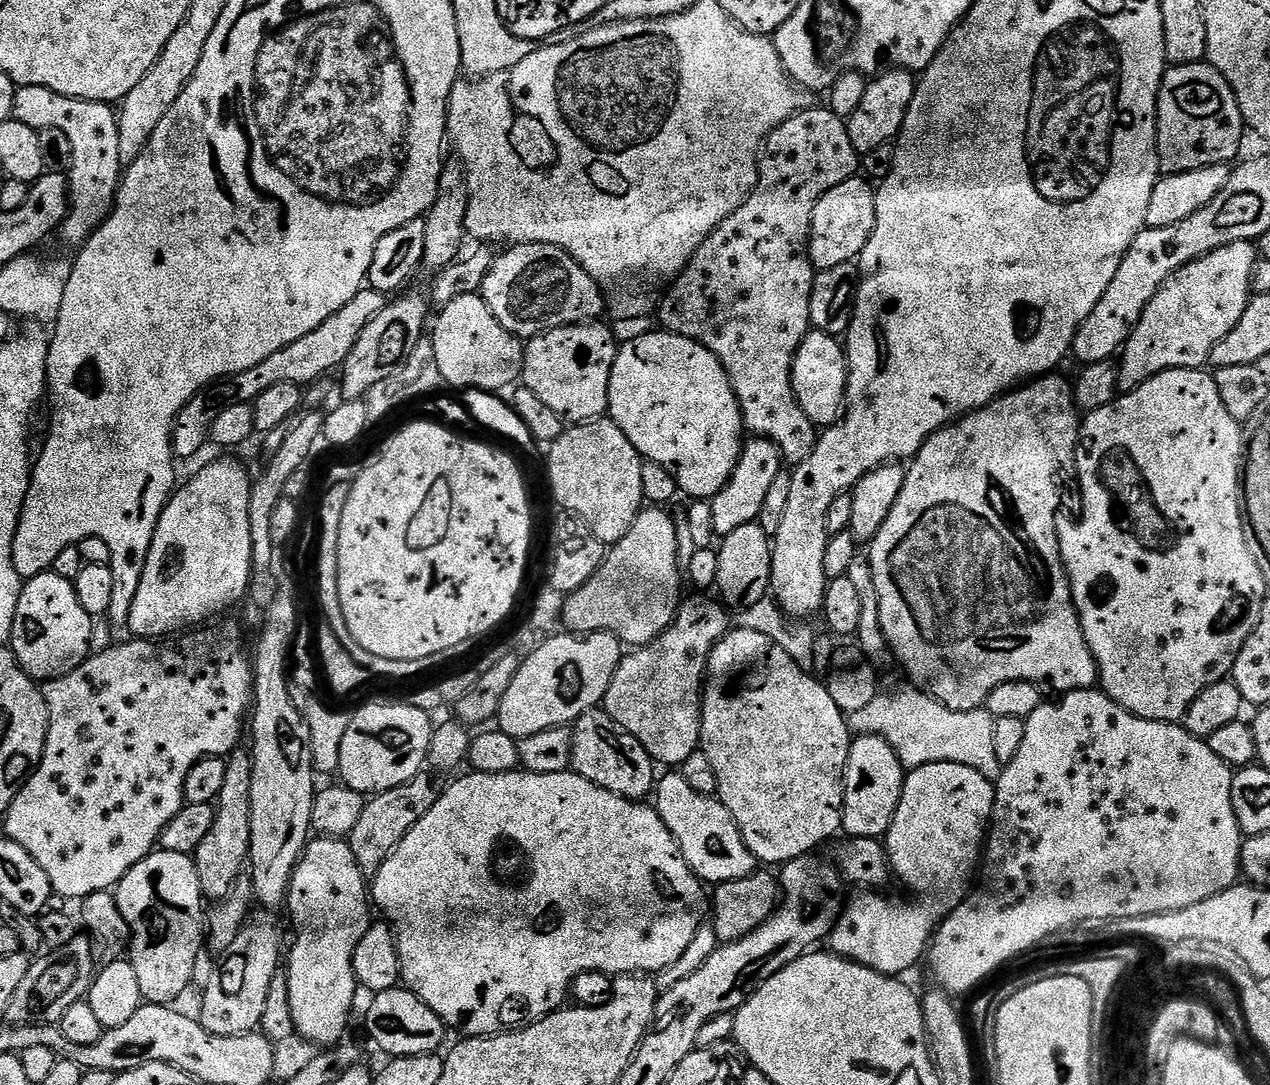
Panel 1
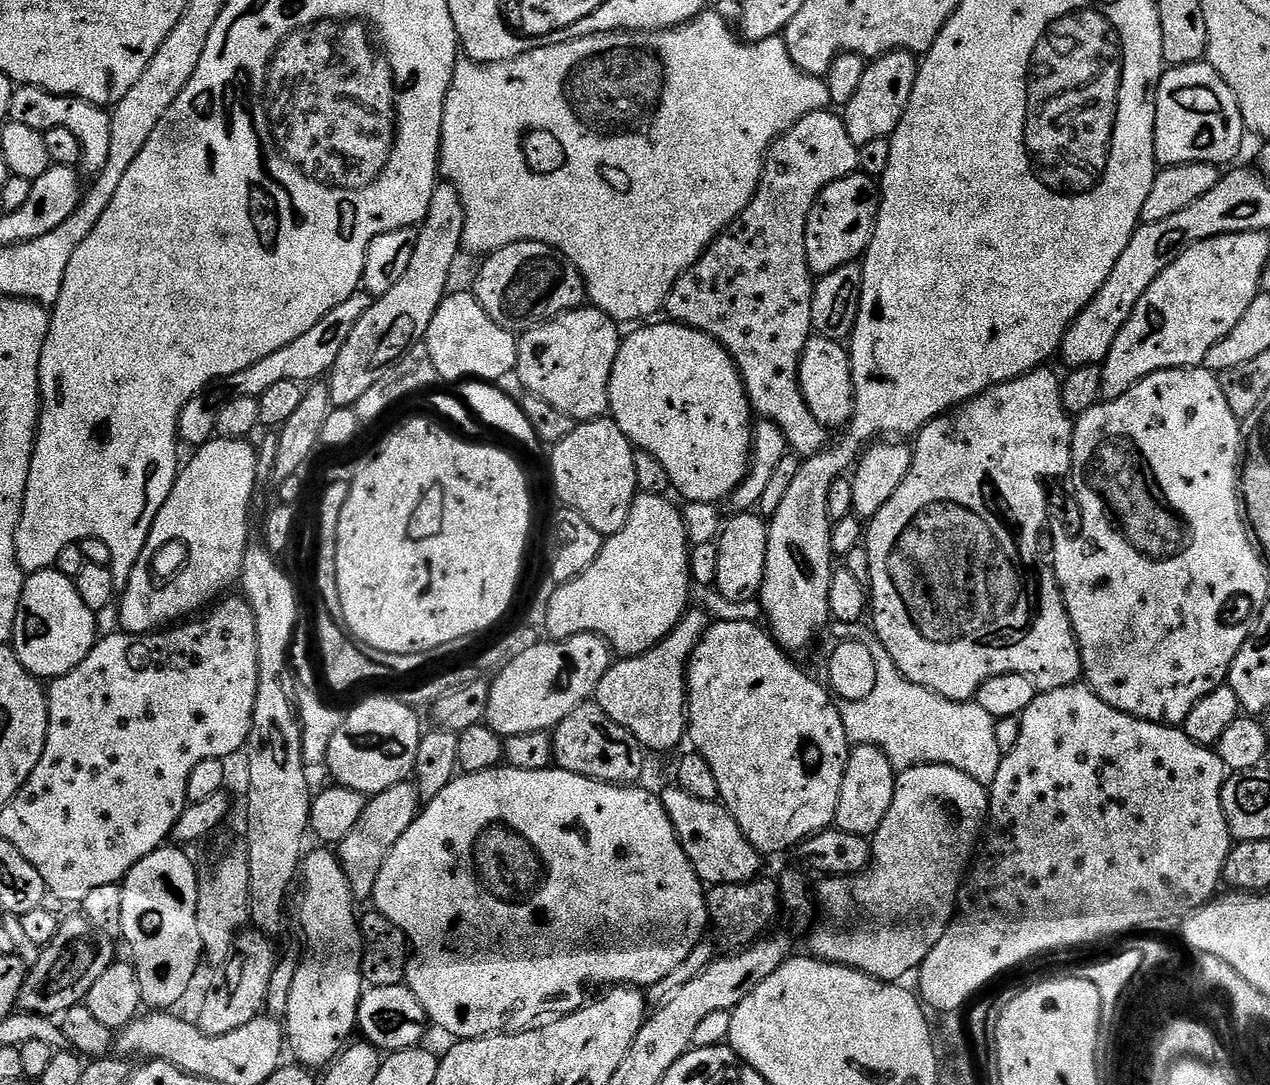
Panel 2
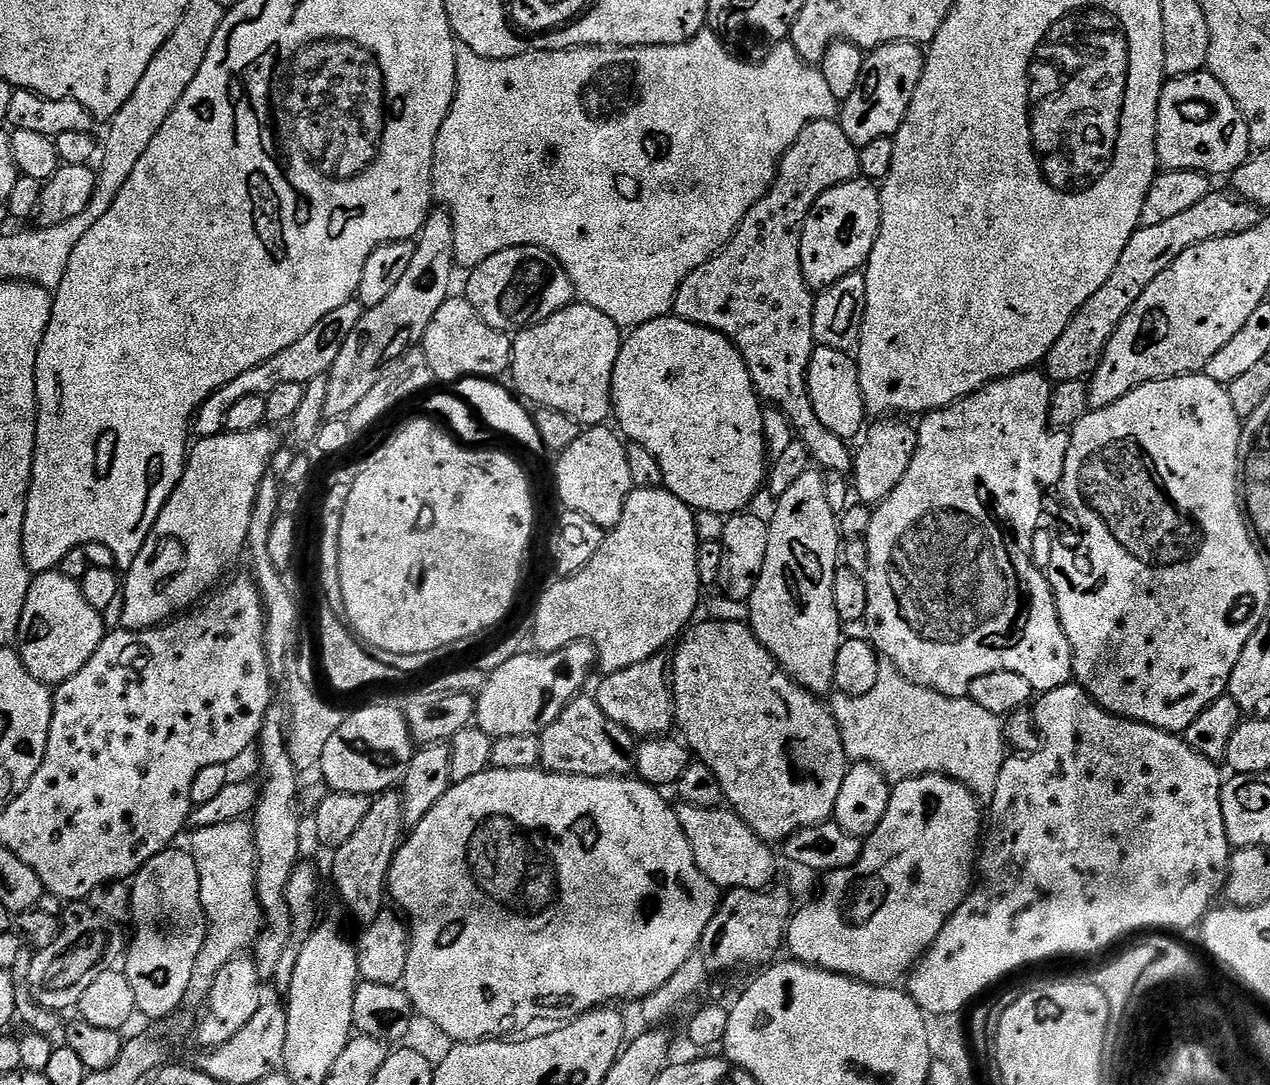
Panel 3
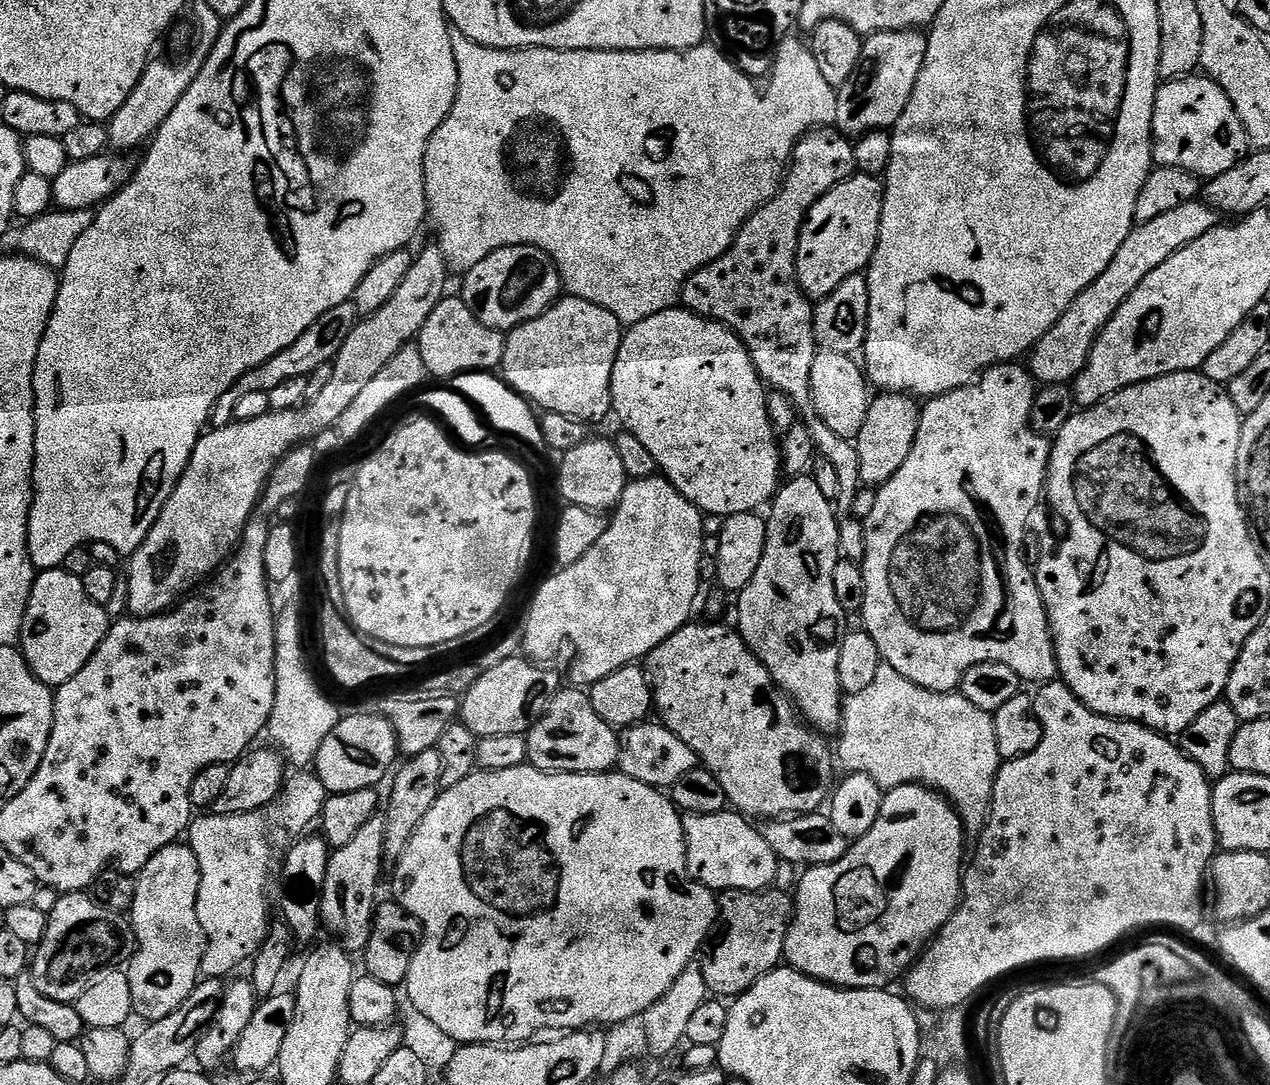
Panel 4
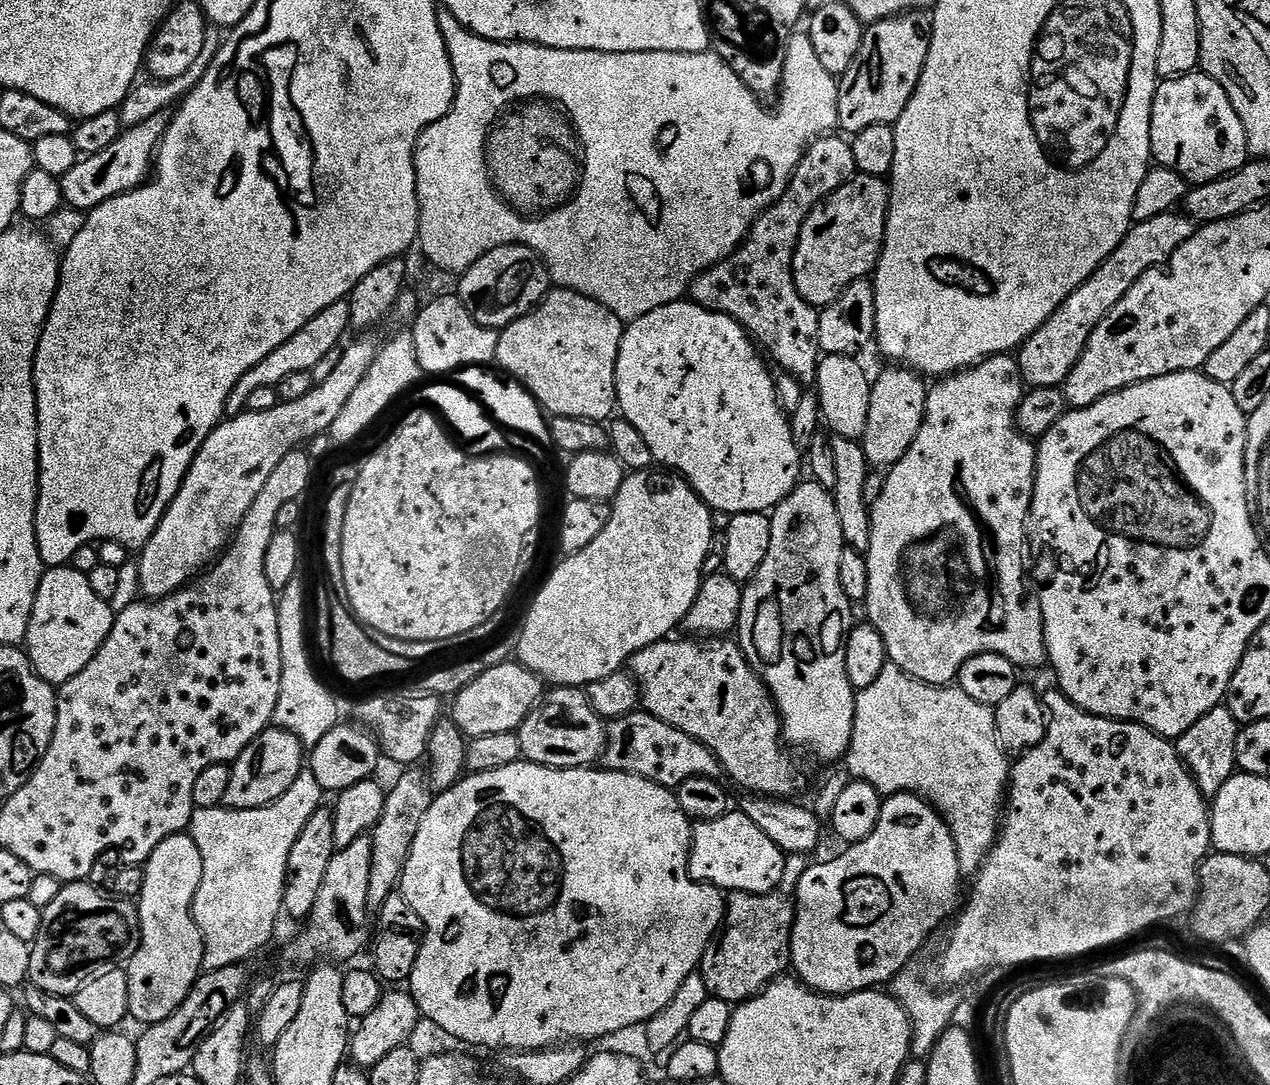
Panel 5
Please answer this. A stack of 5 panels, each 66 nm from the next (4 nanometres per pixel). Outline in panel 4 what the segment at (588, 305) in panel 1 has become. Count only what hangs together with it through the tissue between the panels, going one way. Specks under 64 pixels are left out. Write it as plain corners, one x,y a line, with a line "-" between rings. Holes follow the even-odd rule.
525,244
494,250
494,254
482,258
478,266
463,273
462,280
464,280
462,299
468,309
487,328
505,334
538,318
562,296
562,281
558,266
542,250

